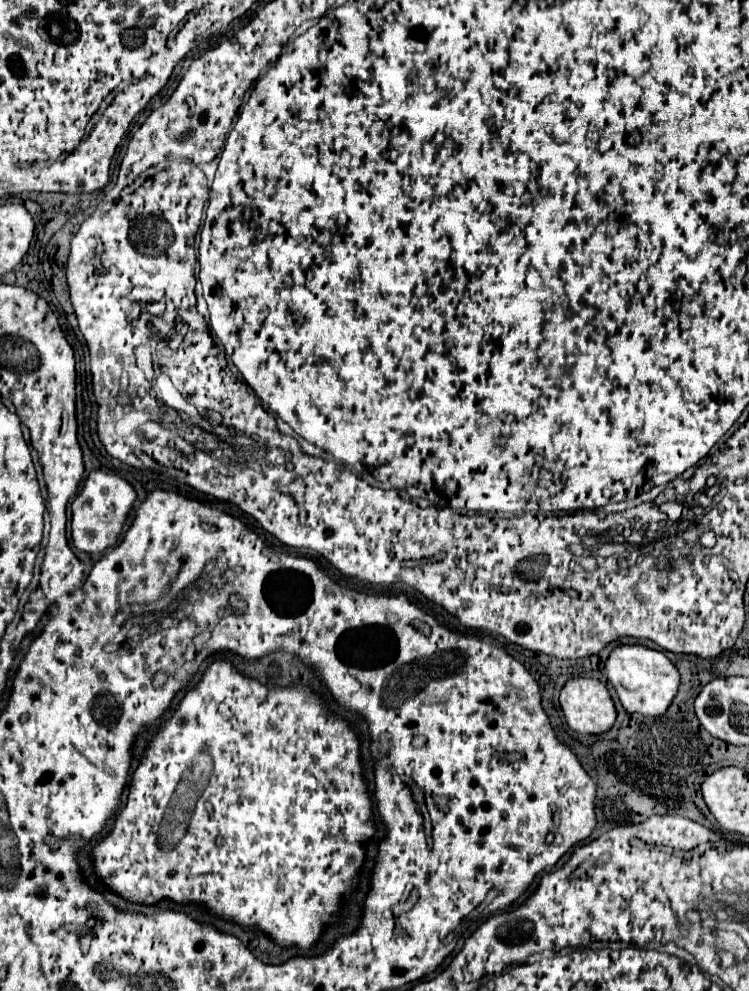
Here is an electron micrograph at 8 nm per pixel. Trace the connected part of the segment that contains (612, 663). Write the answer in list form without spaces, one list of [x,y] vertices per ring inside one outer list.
[[[641,644],[617,646],[605,662],[605,674],[613,684],[623,708],[643,716],[661,716],[669,708],[679,686],[679,672],[673,662],[663,652]]]

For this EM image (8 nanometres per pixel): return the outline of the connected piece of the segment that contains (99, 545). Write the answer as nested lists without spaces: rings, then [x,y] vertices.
[[[91,472],[85,478],[83,490],[75,496],[75,500],[71,504],[71,508],[73,508],[71,538],[73,538],[75,548],[79,548],[87,554],[105,552],[107,548],[111,548],[119,540],[135,502],[137,502],[137,492],[133,490],[133,486],[127,480],[123,480],[115,474]]]

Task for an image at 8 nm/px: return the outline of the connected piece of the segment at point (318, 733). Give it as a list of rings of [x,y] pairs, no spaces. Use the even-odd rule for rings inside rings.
[[[219,660],[219,662],[213,662],[205,670],[201,682],[185,694],[185,698],[181,700],[175,714],[151,738],[149,748],[147,748],[139,768],[133,774],[127,802],[115,818],[115,828],[109,832],[109,836],[101,844],[97,844],[93,848],[93,862],[95,862],[95,872],[97,872],[99,880],[105,882],[111,890],[115,890],[117,894],[121,894],[125,898],[131,898],[131,900],[143,902],[143,904],[153,904],[161,898],[171,898],[181,904],[187,904],[187,902],[203,904],[213,914],[233,920],[235,924],[241,924],[247,928],[249,926],[261,928],[265,934],[275,938],[275,942],[279,942],[285,948],[299,946],[303,950],[309,950],[321,936],[323,926],[327,922],[331,922],[331,918],[339,912],[339,904],[341,904],[343,896],[347,896],[355,888],[355,878],[363,864],[363,846],[361,844],[365,840],[369,840],[373,834],[375,834],[375,826],[371,822],[371,800],[367,796],[363,768],[359,762],[357,732],[343,718],[331,714],[325,708],[323,700],[317,694],[313,694],[309,688],[305,688],[305,686],[267,688],[267,686],[259,684],[257,680],[251,680],[251,678],[245,678],[243,674],[239,674],[231,662]],[[177,824],[183,828],[183,832],[179,834],[179,840],[173,840],[173,828]]]

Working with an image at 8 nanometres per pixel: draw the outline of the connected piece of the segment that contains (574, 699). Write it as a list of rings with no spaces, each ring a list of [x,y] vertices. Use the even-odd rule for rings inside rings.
[[[571,678],[559,694],[567,724],[579,734],[603,734],[615,722],[615,706],[607,686],[597,678]]]

